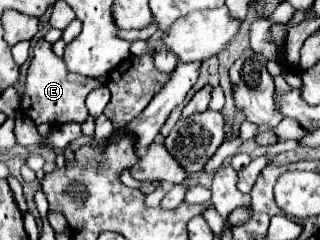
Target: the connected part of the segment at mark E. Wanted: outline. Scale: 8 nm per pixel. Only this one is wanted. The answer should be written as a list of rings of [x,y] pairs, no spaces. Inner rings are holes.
[[[40,38],[34,46],[34,56],[32,56],[30,68],[26,72],[26,88],[20,96],[20,112],[24,116],[28,116],[36,126],[40,126],[44,122],[48,122],[52,126],[60,126],[66,122],[82,124],[88,116],[88,108],[84,104],[86,96],[88,96],[88,92],[92,92],[98,86],[102,86],[102,84],[96,78],[78,76],[74,72],[68,72],[64,60],[52,52],[52,44],[46,42],[44,38]]]

